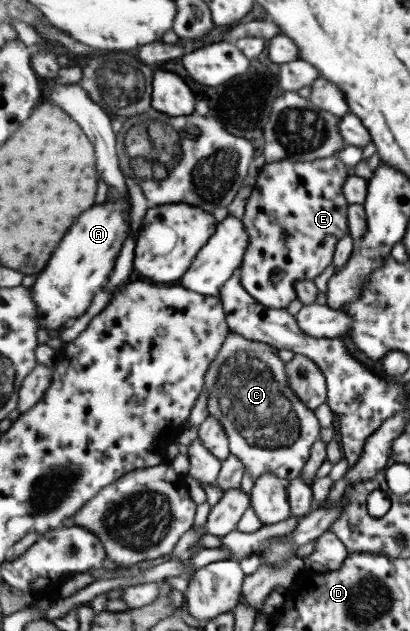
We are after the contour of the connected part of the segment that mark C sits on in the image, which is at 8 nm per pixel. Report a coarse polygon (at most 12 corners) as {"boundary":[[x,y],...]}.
{"boundary":[[230,332],[209,416],[254,482],[301,477],[319,441],[278,348]]}

